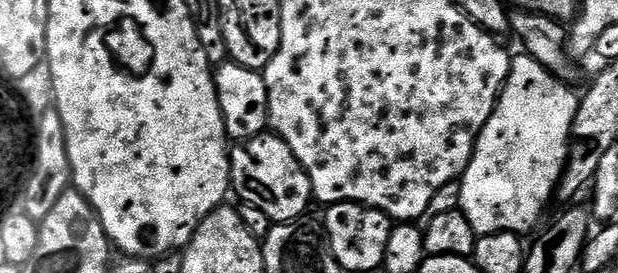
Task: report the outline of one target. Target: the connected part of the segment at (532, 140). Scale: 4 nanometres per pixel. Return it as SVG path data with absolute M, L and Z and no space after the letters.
M518 53L510 58L507 81L501 86L495 109L487 125L483 125L471 161L459 180L459 209L465 214L467 221L471 221L471 229L478 237L504 231L524 236L525 231L531 230L540 221L545 206L554 202L557 183L569 156L569 134L579 102L578 92L573 92L569 86L568 82L556 78L530 55Z

